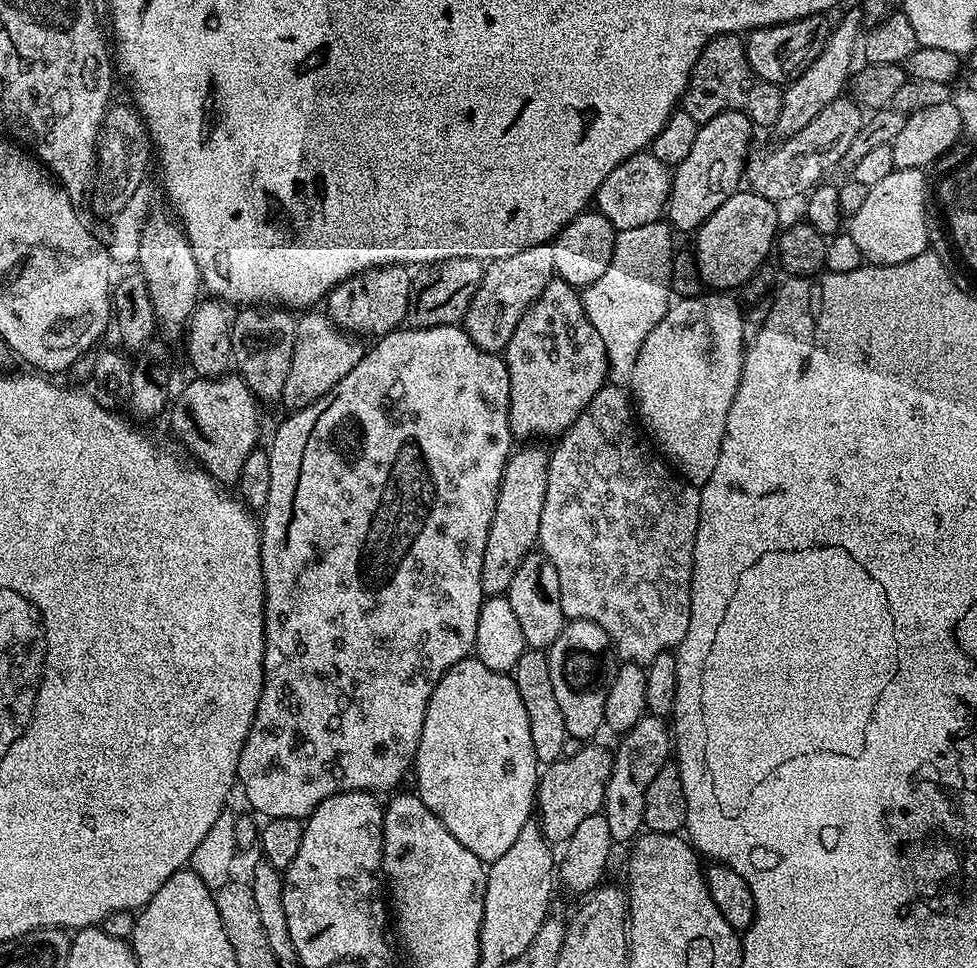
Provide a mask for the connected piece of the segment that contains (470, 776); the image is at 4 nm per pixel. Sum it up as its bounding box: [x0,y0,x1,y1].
[414,658,538,862]

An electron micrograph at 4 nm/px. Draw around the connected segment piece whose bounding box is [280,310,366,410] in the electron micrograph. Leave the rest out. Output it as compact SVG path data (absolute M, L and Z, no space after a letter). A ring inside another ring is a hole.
M308 310L297 319L294 338L294 358L290 358L290 374L286 374L286 386L282 386L280 400L288 410L299 410L310 406L322 394L326 394L358 362L362 362L365 345L355 335L349 334L337 326L330 317L320 310ZM360 343L360 344L359 344Z

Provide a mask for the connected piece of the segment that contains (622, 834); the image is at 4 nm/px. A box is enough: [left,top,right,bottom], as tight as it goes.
[602,714,674,845]

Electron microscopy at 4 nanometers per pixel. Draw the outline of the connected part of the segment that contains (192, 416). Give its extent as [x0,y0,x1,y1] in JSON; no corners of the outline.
[176,374,261,485]

